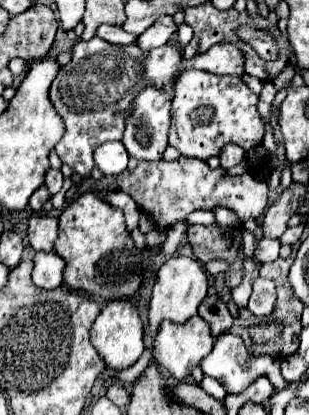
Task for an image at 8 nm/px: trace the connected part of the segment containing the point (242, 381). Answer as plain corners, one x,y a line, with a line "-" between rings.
225,333
221,335
217,341
215,341
215,347
213,351
201,361
201,369
205,375
217,379
227,393
241,393
245,391
255,379
259,377
267,377
271,381
271,385
275,385
279,391
281,387
285,385
285,379
281,375
281,369
279,369
279,357
273,355
251,355
243,343
241,337
237,335
231,335
231,333

